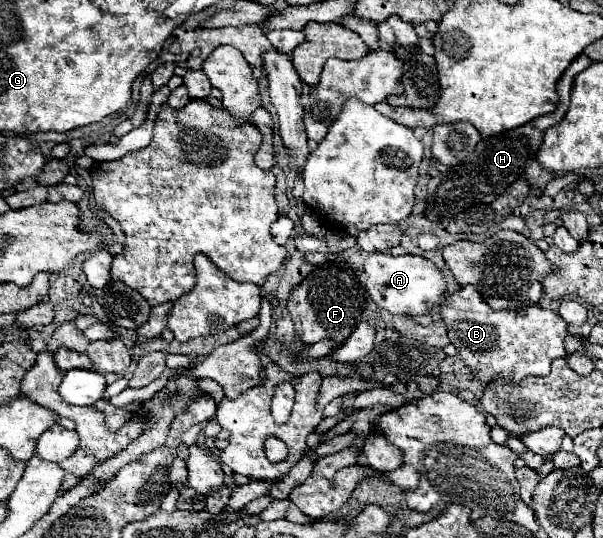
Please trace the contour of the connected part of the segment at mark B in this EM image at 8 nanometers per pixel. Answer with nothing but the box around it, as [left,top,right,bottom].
[442,285,566,387]

